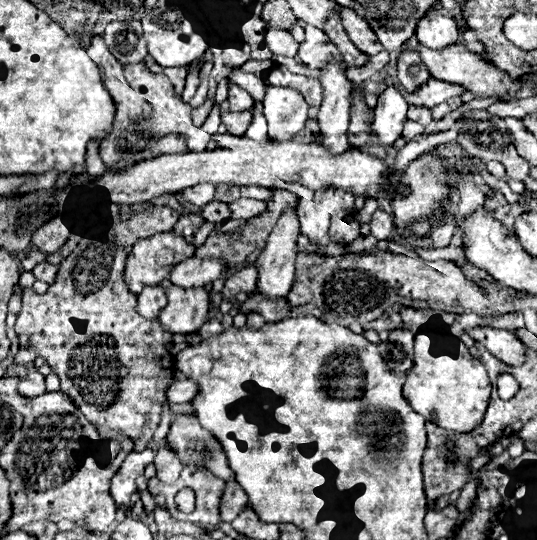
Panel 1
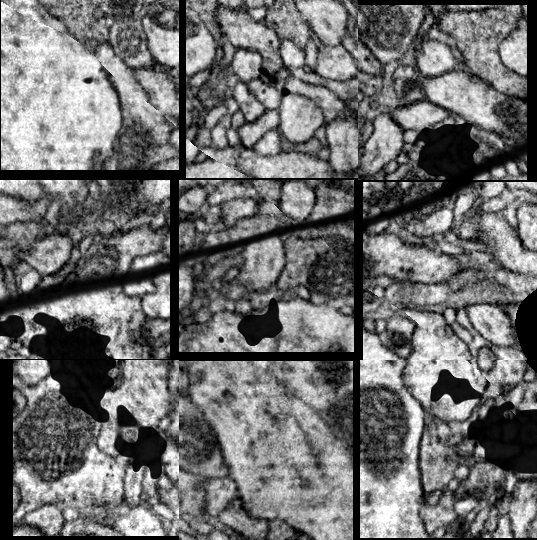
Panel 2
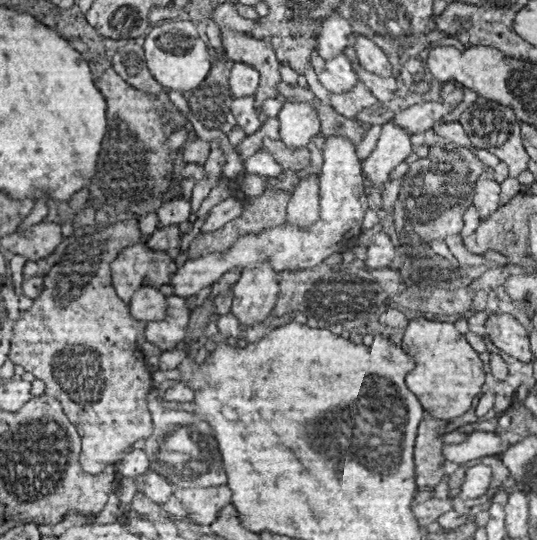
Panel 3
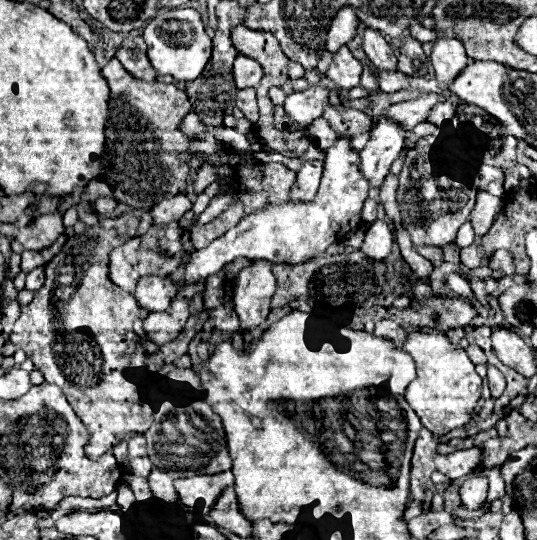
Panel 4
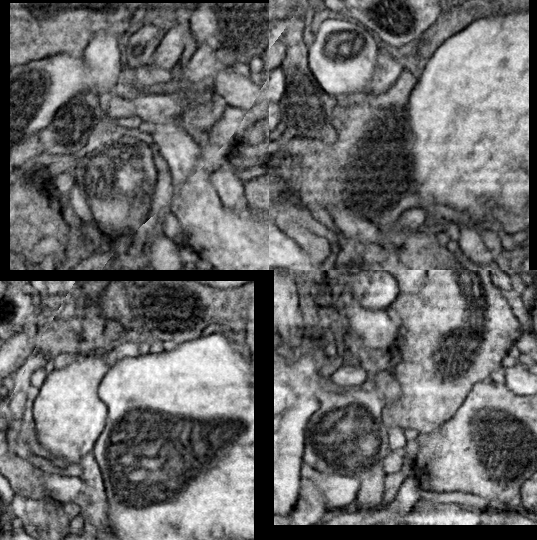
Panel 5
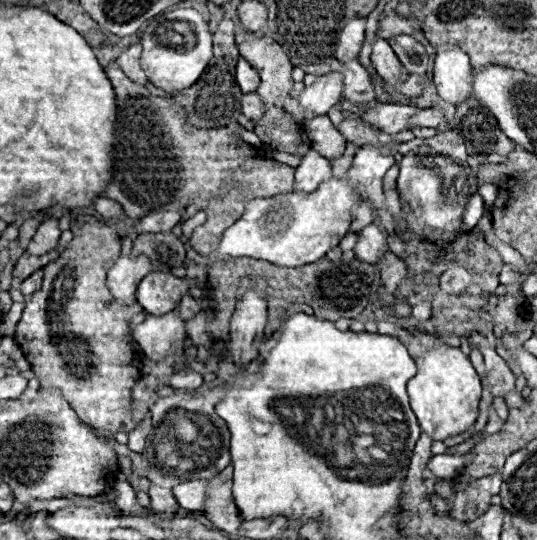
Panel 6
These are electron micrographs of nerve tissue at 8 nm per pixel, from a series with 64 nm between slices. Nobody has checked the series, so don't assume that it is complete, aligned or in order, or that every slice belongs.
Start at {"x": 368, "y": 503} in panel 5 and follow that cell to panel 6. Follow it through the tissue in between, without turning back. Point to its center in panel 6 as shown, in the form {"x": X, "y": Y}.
{"x": 162, "y": 500}

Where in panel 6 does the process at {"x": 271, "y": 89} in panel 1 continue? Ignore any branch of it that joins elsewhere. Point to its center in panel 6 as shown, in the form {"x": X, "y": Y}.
{"x": 328, "y": 91}

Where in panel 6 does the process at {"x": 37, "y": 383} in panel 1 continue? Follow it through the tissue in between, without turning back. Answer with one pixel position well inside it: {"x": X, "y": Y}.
{"x": 8, "y": 388}

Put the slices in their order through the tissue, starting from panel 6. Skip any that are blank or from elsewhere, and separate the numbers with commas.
6, 5, 4, 3, 2, 1

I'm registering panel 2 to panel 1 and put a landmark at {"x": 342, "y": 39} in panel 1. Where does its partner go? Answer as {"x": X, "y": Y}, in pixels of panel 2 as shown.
{"x": 354, "y": 50}

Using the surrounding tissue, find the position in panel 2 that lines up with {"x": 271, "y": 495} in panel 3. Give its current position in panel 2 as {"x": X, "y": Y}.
{"x": 274, "y": 485}

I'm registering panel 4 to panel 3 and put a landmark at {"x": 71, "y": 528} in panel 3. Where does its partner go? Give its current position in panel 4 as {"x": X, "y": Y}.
{"x": 73, "y": 516}

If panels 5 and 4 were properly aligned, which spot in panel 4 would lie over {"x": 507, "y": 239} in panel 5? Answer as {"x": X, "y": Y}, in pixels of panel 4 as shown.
{"x": 12, "y": 228}

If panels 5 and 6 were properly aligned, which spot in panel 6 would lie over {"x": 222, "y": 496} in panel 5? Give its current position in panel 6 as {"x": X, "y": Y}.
{"x": 291, "y": 474}

